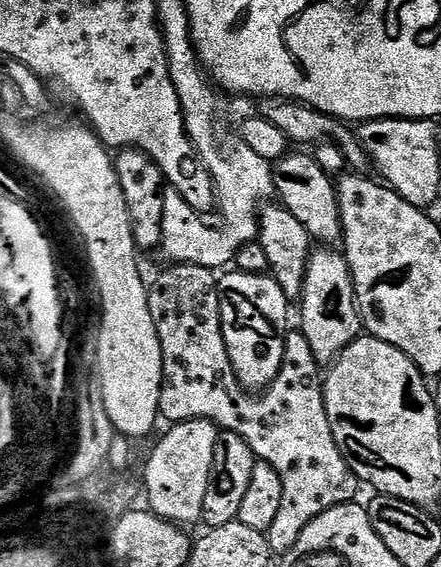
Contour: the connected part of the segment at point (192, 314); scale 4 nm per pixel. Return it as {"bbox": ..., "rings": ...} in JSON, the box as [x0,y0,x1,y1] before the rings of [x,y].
{"bbox":[147,263,361,551],"rings":[[[175,263],[167,268],[171,269],[157,274],[155,282],[150,282],[147,291],[149,311],[153,315],[153,323],[157,323],[157,335],[161,339],[163,352],[163,390],[159,400],[162,420],[167,420],[167,423],[196,419],[213,421],[220,430],[241,435],[245,443],[249,443],[256,458],[269,463],[273,471],[281,475],[281,507],[277,510],[277,519],[273,519],[269,540],[272,550],[286,551],[291,548],[299,532],[309,527],[313,519],[317,519],[317,515],[338,505],[354,502],[355,492],[361,489],[359,478],[345,463],[329,427],[329,415],[323,402],[324,378],[321,376],[320,362],[316,361],[313,347],[309,347],[309,339],[305,339],[302,331],[288,332],[285,355],[278,375],[262,390],[261,395],[252,396],[239,384],[233,371],[233,363],[227,354],[223,328],[219,322],[219,287],[216,274],[200,265]]]}

